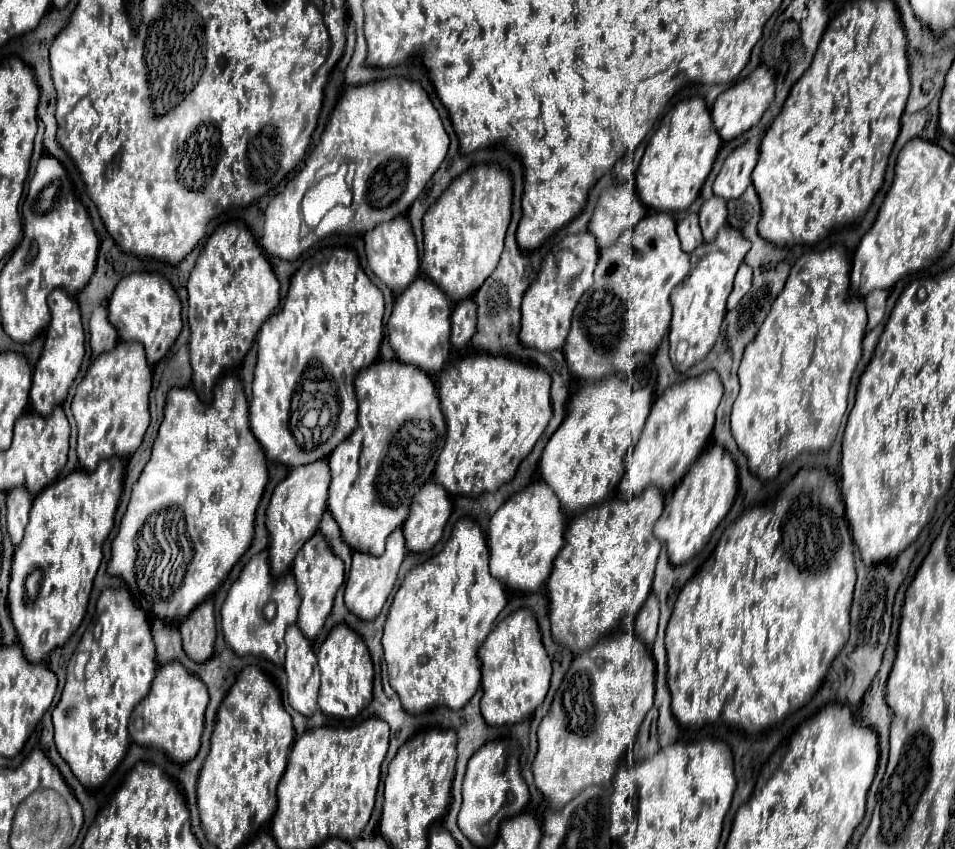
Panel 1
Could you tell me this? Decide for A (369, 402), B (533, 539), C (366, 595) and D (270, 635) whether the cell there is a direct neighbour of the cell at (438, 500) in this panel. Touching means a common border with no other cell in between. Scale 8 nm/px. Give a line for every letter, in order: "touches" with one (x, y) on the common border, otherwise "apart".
A: touches (412, 500)
B: apart
C: touches (404, 540)
D: apart

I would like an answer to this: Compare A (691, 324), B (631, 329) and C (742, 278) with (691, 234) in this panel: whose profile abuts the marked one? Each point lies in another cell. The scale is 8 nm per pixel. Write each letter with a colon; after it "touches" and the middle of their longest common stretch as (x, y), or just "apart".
A: touches (697, 247)
B: touches (680, 240)
C: apart

